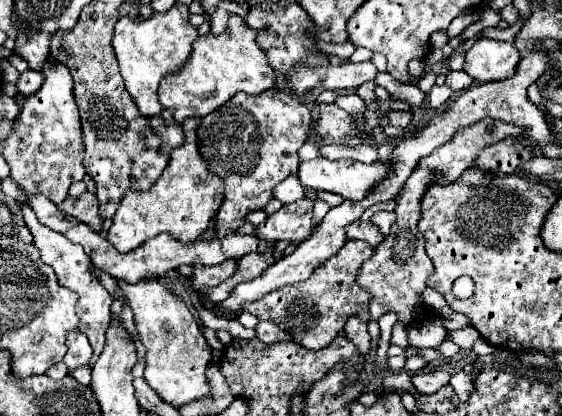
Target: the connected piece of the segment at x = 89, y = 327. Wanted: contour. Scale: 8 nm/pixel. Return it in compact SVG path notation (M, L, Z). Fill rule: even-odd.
M24 205L22 207L22 217L28 225L28 229L32 231L34 235L34 245L40 249L40 257L46 265L50 265L58 277L58 283L62 287L68 287L72 289L74 293L78 293L78 303L76 303L76 313L80 317L80 329L88 335L90 339L90 345L94 349L94 355L90 359L90 367L94 367L94 363L98 361L98 355L102 353L104 349L104 343L106 343L106 331L110 327L110 321L112 321L112 311L110 311L110 305L112 305L112 295L102 287L102 283L92 275L90 271L90 257L84 253L84 249L80 245L74 245L70 243L66 237L62 237L60 233L48 229L46 225L42 225L38 221L38 217L34 217L34 211Z

